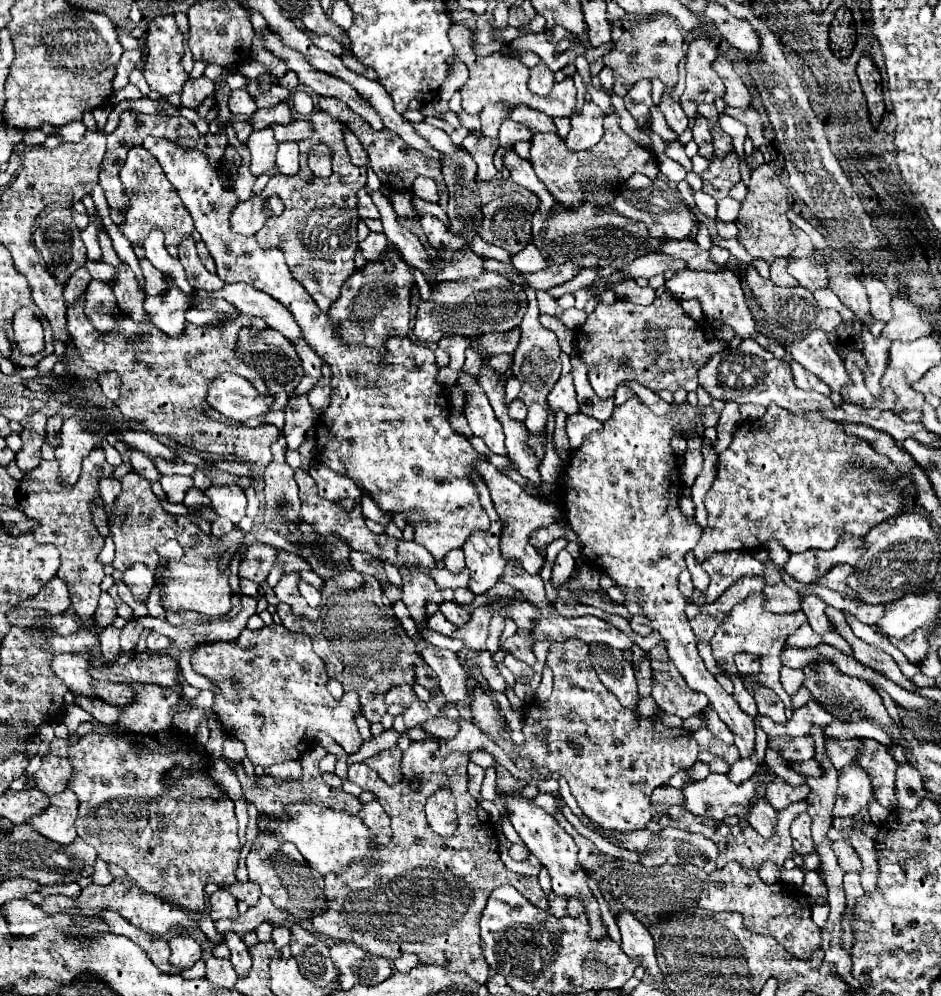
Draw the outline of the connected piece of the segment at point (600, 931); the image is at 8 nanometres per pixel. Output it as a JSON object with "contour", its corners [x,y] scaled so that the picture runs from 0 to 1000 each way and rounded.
{"contour":[[[529,790],[529,796],[533,798],[533,802],[538,804],[538,812],[542,814],[542,826],[546,828],[546,832],[550,834],[553,842],[559,846],[559,850],[572,860],[572,864],[576,866],[576,870],[582,872],[584,883],[587,883],[587,895],[591,899],[599,899],[599,901],[614,901],[618,905],[625,905],[623,911],[623,919],[627,925],[627,941],[631,945],[638,945],[642,941],[646,941],[646,931],[640,927],[640,919],[638,919],[638,911],[635,905],[629,897],[629,893],[625,891],[625,881],[618,874],[616,866],[614,866],[614,848],[610,846],[610,842],[591,826],[591,822],[576,814],[574,810],[565,808],[563,802],[555,800],[555,794],[536,794],[533,790]]]}

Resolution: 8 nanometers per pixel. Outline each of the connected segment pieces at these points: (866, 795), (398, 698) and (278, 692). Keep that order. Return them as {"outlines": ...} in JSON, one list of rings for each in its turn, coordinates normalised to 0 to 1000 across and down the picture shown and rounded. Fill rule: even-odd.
{"outlines":[[[[901,768],[891,780],[891,798],[884,820],[905,820],[929,802],[922,778],[914,768]]],[[[425,688],[425,690],[419,690],[412,694],[410,698],[410,706],[417,708],[417,706],[423,706],[423,708],[436,708],[438,704],[442,702],[440,694],[436,688]]],[[[300,628],[281,630],[278,634],[259,632],[255,642],[249,646],[232,644],[210,650],[204,656],[204,672],[223,682],[234,692],[227,704],[227,716],[232,718],[240,736],[259,746],[261,760],[270,770],[287,770],[291,766],[319,762],[332,748],[338,734],[349,736],[368,756],[378,756],[385,748],[380,730],[376,726],[376,718],[383,714],[380,696],[378,693],[366,696],[363,702],[355,702],[349,696],[349,678],[344,664],[332,654],[332,642],[325,636],[310,636]],[[242,684],[247,684],[247,688],[251,690],[251,694],[247,694],[244,698],[236,696],[236,688]]]]}

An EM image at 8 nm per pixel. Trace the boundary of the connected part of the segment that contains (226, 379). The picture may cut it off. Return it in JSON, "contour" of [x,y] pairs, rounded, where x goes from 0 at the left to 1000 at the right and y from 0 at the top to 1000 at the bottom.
{"contour":[[[236,374],[234,379],[225,381],[219,403],[236,417],[249,423],[261,423],[266,419],[283,415],[289,405],[289,397],[270,397],[270,391],[266,387],[257,389],[255,377]]]}

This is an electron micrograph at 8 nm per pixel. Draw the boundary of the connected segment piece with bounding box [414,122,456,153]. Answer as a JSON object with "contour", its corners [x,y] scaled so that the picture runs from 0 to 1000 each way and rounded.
{"contour":[[[452,122],[440,123],[440,130],[444,132],[444,136],[455,141],[457,146],[469,154],[481,154],[485,152],[485,146],[480,144],[474,133],[461,129]]]}

